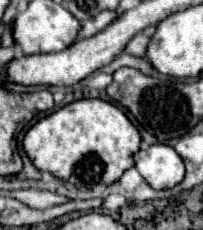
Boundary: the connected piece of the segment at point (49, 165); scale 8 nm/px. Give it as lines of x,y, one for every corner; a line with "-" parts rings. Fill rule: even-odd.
84,98
76,100
46,118
38,120
24,136
24,150
34,162
34,166
40,172
50,172
58,176
64,182
70,182
74,186
96,186
96,184
114,184
120,180
120,176
134,166
134,154
140,150
140,132
136,126
128,120
128,116
114,106
112,102
106,100
96,100
96,98

